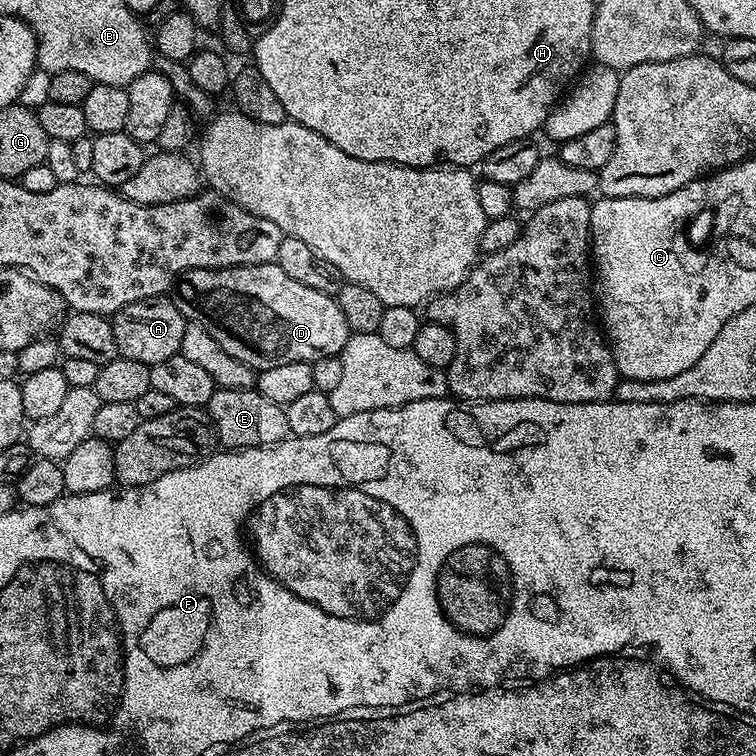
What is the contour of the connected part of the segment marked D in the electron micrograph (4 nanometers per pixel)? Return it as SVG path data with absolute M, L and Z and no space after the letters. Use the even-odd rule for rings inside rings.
M275 262L238 266L237 268L195 268L189 272L184 272L178 277L171 289L170 299L178 306L178 310L184 315L187 323L202 326L202 330L206 330L206 334L210 334L210 338L214 338L214 342L218 342L218 346L222 346L222 350L234 354L234 358L238 358L238 362L246 362L253 370L270 370L270 366L283 366L285 362L306 362L311 364L312 361L321 360L327 356L339 356L350 335L348 323L342 314L342 310L338 310L338 302L335 296L327 296L318 290L310 290L310 286L302 286L302 282L294 282L294 278L287 276Z

